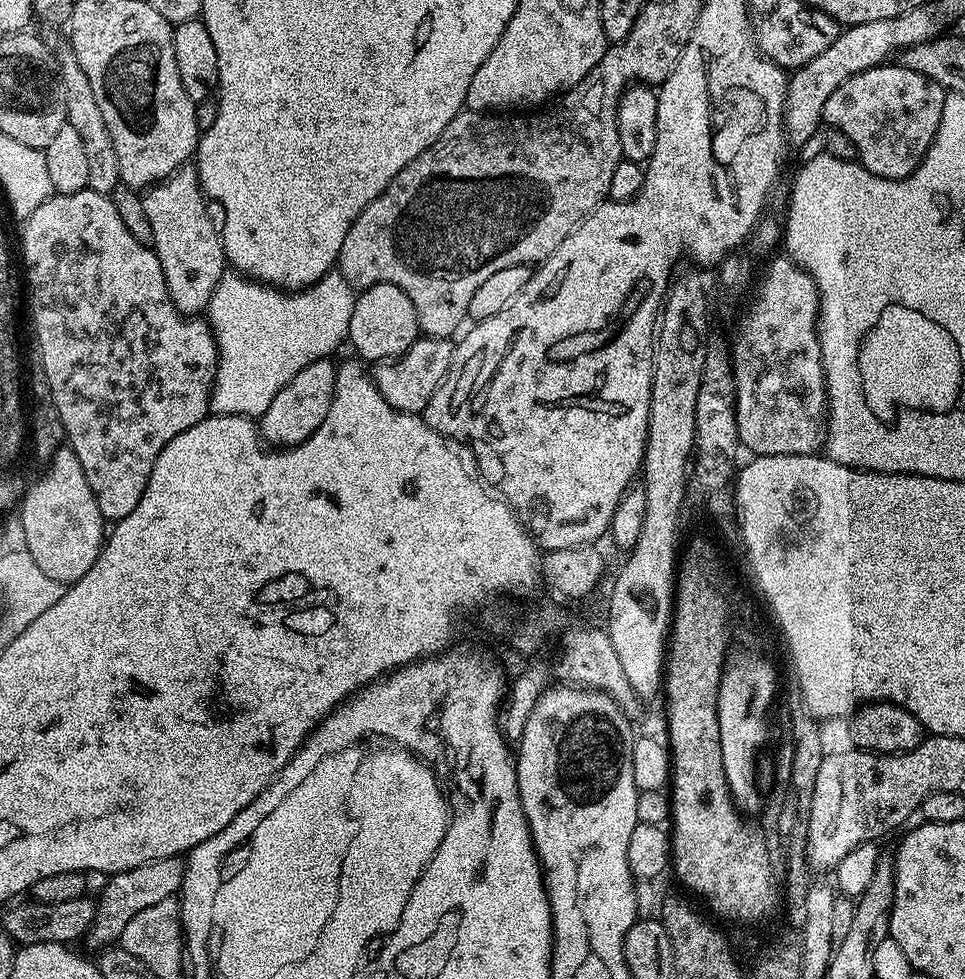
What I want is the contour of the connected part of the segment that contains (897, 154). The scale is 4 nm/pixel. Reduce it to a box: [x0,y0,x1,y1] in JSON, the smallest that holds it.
[823,62,946,180]

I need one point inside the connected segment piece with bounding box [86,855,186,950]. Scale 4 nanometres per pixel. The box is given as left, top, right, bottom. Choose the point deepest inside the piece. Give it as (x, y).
(125, 893)

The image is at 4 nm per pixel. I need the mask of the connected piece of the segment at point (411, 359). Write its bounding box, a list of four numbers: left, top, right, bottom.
[370,335,454,416]

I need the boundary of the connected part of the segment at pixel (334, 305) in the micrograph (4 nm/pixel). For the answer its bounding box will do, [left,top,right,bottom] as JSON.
[206,270,357,418]

